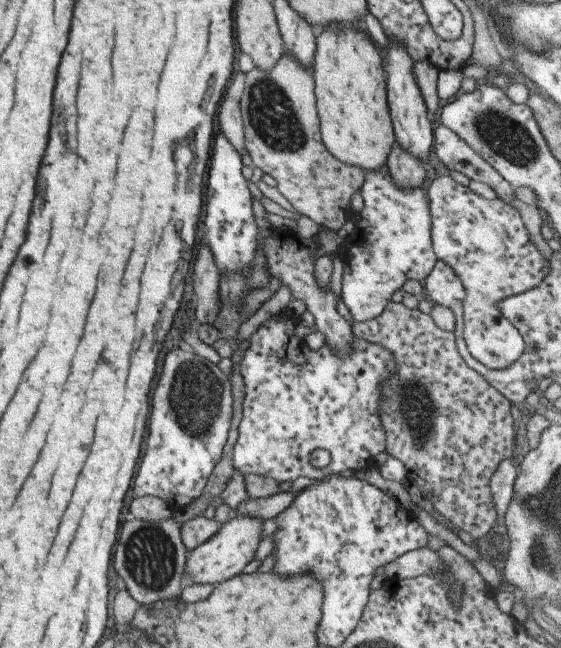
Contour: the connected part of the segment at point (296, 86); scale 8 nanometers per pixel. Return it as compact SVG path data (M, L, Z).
M284 47L282 56L276 61L276 64L271 69L264 70L254 66L246 73L245 87L240 98L239 106L241 108L245 132L245 150L248 151L248 154L250 155L250 158L253 162L252 166L260 168L260 170L266 174L270 174L270 176L272 176L272 178L278 182L277 189L281 192L282 196L284 196L288 202L291 202L292 206L298 212L300 212L300 214L308 216L308 218L314 220L318 226L324 226L330 231L333 230L336 232L342 228L344 223L347 221L346 214L350 212L350 198L352 198L352 194L354 194L354 192L361 190L361 186L364 184L366 175L365 170L362 167L351 165L350 163L344 164L344 162L336 160L336 158L334 158L334 156L332 156L332 154L326 150L325 144L323 143L321 137L315 95L315 80L313 77L312 68L307 69L304 65L301 65L300 61L290 51L286 51L286 48Z

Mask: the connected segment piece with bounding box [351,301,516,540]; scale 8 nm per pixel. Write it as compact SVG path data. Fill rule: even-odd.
M390 301L386 308L380 313L380 316L371 318L367 321L354 321L351 324L353 336L357 339L362 339L371 343L380 343L387 349L390 349L397 360L397 372L387 379L383 384L383 398L381 399L381 419L383 427L387 434L385 450L392 456L399 458L401 463L407 468L407 478L419 488L421 494L432 502L433 507L441 515L444 515L458 529L468 532L474 539L480 539L496 522L498 518L497 508L494 502L494 497L490 488L491 478L498 465L505 458L512 456L512 447L514 444L515 434L513 418L512 418L512 403L496 390L479 372L470 368L464 362L463 356L460 356L455 343L455 334L453 331L447 331L436 326L434 319L429 314L424 314L420 309L409 309L404 306L404 303L395 303Z

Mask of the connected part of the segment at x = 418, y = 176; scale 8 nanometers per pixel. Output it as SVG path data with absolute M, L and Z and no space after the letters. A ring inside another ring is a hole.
M394 143L387 156L387 165L397 187L420 187L426 176L424 161L398 143Z

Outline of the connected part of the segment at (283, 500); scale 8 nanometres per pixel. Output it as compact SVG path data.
M304 489L296 492L291 490L280 492L277 495L265 499L249 498L233 511L233 515L246 515L262 519L263 521L269 518L276 518L294 502L296 497L301 494L303 490Z

